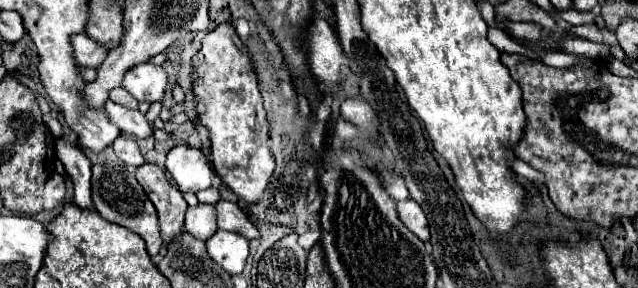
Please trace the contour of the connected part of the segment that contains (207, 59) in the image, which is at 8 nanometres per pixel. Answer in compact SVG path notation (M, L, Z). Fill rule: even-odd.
M220 23L204 37L192 69L192 81L198 119L210 131L216 173L238 197L258 203L274 171L274 157L268 149L268 121L258 79L248 49L236 35L232 23Z

